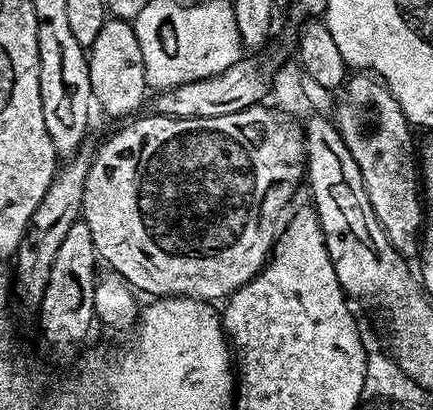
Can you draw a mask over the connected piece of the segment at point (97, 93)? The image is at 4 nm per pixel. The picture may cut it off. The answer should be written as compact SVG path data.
M109 17L102 24L92 46L87 47L86 53L90 88L95 105L97 107L100 105L112 118L127 119L135 115L137 113L135 110L139 108L140 101L144 98L144 90L149 89L135 25L132 22L124 22L121 18Z

